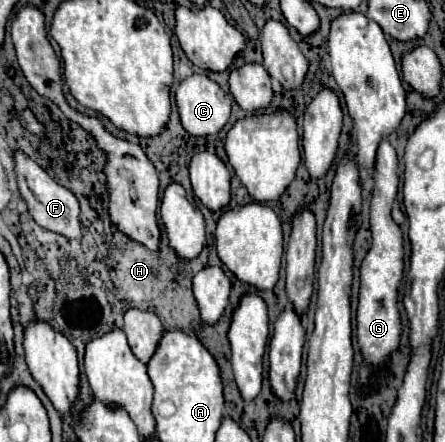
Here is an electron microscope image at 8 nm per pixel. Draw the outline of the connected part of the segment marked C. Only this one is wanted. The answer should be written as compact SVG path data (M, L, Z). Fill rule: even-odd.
M194 73L192 77L186 77L178 91L176 91L176 103L178 103L178 111L180 111L180 121L182 127L194 135L194 137L204 137L204 135L214 135L220 133L220 129L228 123L230 119L230 105L232 105L232 97L228 93L222 91L222 87L218 83L214 83L212 79L208 79L206 75L198 75Z

